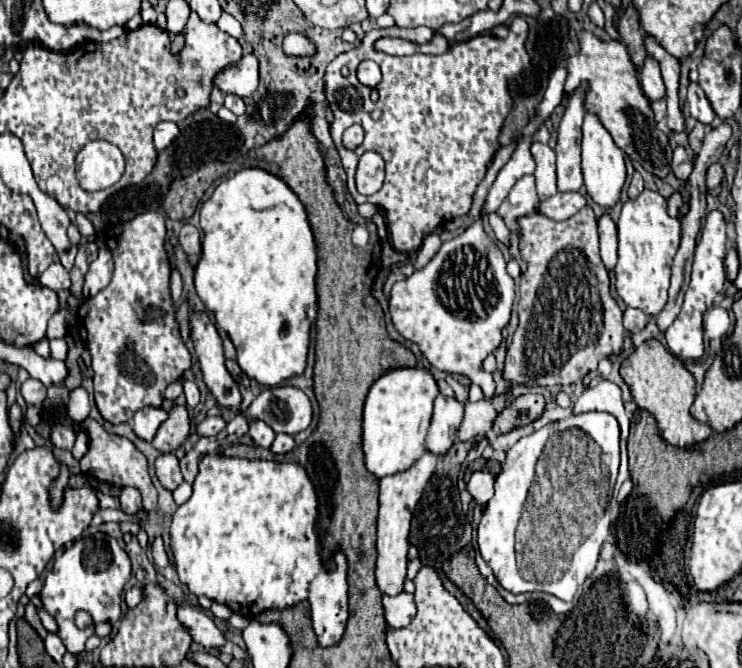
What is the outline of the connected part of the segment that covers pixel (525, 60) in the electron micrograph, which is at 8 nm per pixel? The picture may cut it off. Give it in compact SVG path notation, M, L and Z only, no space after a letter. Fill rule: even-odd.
M515 17L511 23L511 31L505 39L499 39L495 35L483 33L477 37L471 37L469 41L451 43L449 51L443 55L409 55L409 57L393 57L385 55L373 49L373 41L377 37L405 37L413 39L417 43L425 43L431 39L431 31L427 27L415 27L415 29L401 29L401 27L389 27L389 29L371 29L365 33L361 43L341 55L337 55L325 73L325 93L329 107L333 111L333 123L331 123L331 137L335 141L335 147L341 155L341 163L347 173L347 187L349 193L357 203L375 203L383 209L387 227L391 231L393 247L401 253L409 253L419 249L425 235L431 235L437 227L443 223L467 215L471 209L473 193L479 185L479 181L485 177L487 165L491 163L493 155L499 149L499 133L503 129L503 123L513 109L513 97L511 97L511 83L523 75L523 71L529 69L529 55L525 51L525 41L529 35L529 25L523 17ZM373 59L379 63L383 71L383 81L377 85L379 99L371 101L371 89L361 85L355 77L355 69L361 61ZM359 123L365 129L363 143L349 151L343 145L343 131L351 125ZM365 151L375 151L385 161L385 180L380 191L375 195L359 195L355 189L355 165L361 159Z

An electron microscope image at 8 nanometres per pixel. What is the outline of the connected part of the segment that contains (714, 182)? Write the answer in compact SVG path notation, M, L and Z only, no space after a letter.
M713 163L713 165L709 167L709 171L707 171L707 187L709 187L709 189L717 187L717 185L723 181L723 177L725 177L723 165L721 165L721 163Z

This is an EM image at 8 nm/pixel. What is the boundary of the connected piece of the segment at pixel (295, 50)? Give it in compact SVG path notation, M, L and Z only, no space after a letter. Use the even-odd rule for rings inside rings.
M289 33L289 35L285 35L285 39L283 39L283 51L285 51L287 55L313 55L313 45L309 43L307 37Z

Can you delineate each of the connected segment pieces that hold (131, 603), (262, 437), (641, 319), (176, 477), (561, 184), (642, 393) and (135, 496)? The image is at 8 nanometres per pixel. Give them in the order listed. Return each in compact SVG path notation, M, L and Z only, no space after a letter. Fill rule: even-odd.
M137 585L129 587L129 589L125 591L125 603L127 603L127 607L129 607L129 609L137 607L137 605L141 603L141 597L143 597L143 591L141 591Z
M263 421L251 423L249 435L251 435L251 439L255 441L255 445L259 445L259 447L271 447L271 443L273 443L273 439L275 439L273 429L271 429L269 425L265 425Z
M627 307L625 313L623 313L623 325L629 333L639 333L645 329L649 321L649 315L645 315L641 309L633 309L633 307Z
M163 453L155 461L155 473L161 485L169 491L175 491L183 483L183 475L179 471L179 459L173 453Z
M579 85L571 95L565 115L559 123L557 137L557 187L559 191L579 191L583 187L581 173L581 125L585 115L585 93L589 85Z
M649 339L643 345L639 345L623 361L621 377L629 385L629 391L635 399L635 403L641 409L647 409L649 413L655 415L659 433L667 443L677 445L677 447L687 447L687 445L705 441L713 433L713 429L709 429L709 425L697 421L689 413L689 407L695 399L695 387L697 387L693 375L685 369L685 365L677 357L673 357L673 353L669 353L669 349L665 349L661 345L661 341Z
M133 487L121 489L119 501L121 501L121 509L125 513L133 513L135 515L141 509L141 493L139 493L139 489L133 489Z

